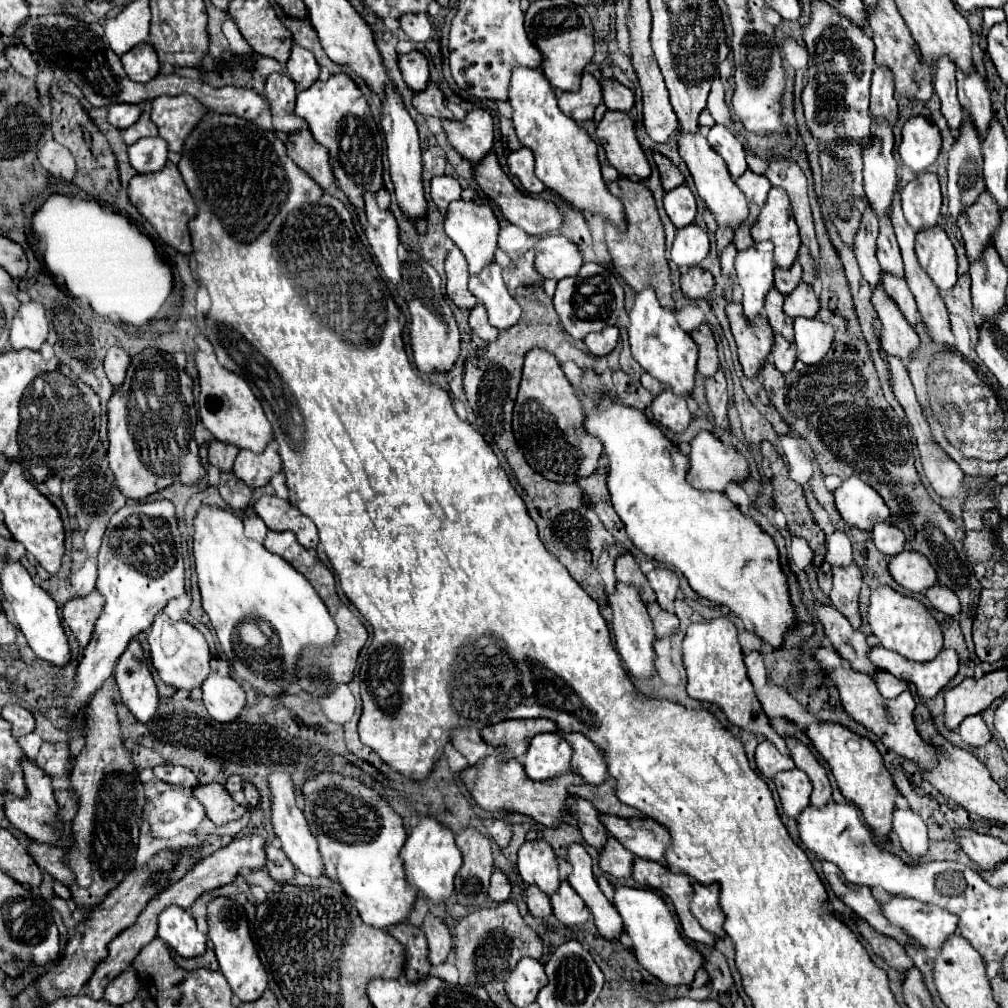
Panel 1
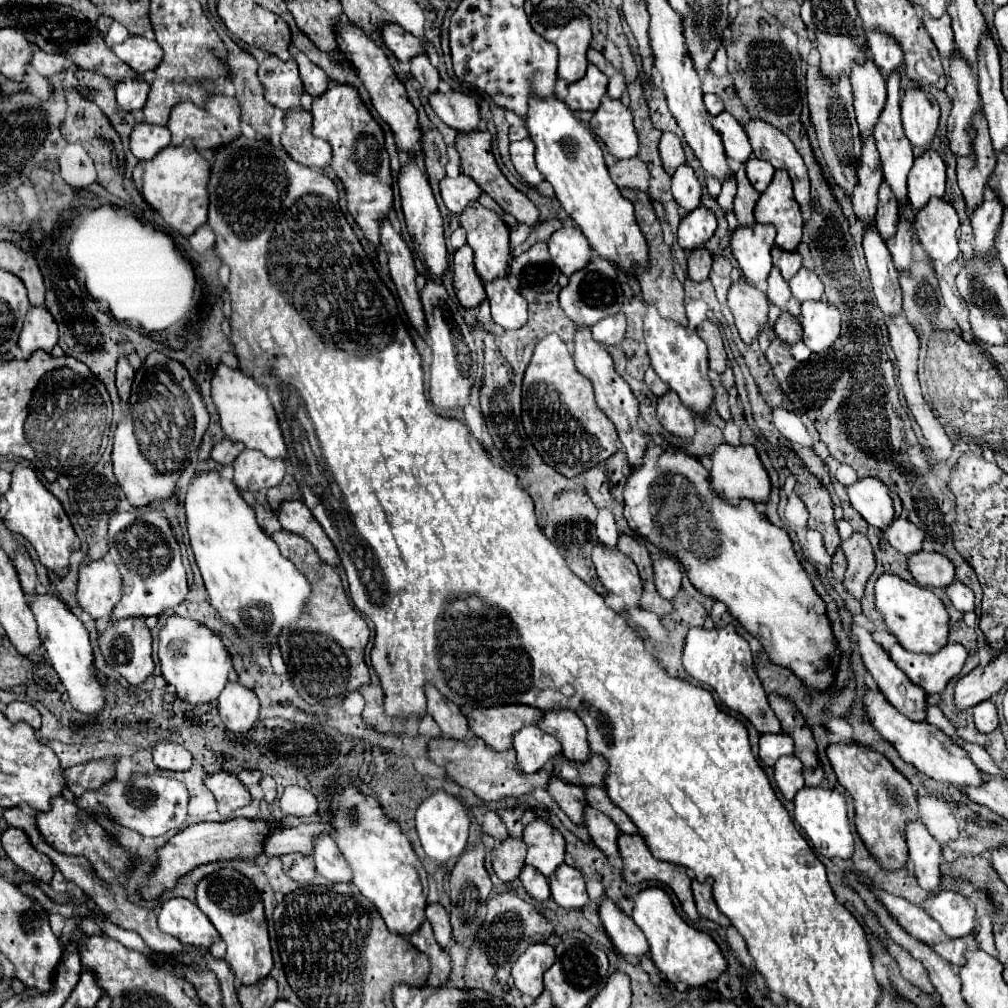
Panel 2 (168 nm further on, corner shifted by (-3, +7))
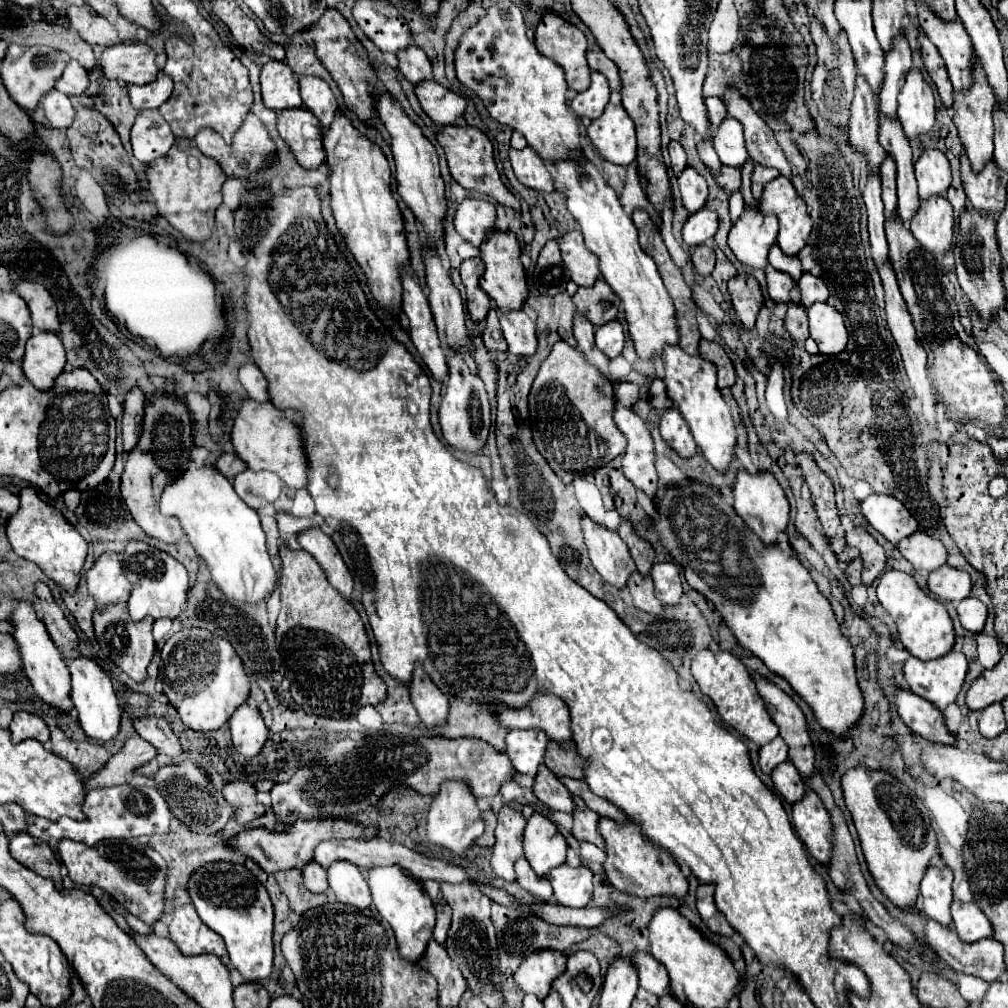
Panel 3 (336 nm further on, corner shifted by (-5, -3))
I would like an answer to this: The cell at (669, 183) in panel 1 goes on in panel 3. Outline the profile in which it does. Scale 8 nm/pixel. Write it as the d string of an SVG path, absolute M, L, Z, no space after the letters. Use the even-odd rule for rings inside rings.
M671 141L669 143L669 155L671 155L671 167L673 167L675 175L679 175L687 167L687 163L685 163L685 151L683 151L681 143Z

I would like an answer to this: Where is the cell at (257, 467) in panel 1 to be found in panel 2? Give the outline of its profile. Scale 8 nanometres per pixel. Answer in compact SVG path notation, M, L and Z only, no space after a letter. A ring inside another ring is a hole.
M245 449L233 463L235 467L235 485L239 489L261 491L281 483L285 477L285 459L269 459L261 451Z

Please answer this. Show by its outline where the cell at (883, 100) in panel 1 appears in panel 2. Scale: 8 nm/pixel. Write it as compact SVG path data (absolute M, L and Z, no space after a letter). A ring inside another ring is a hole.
M869 33L869 49L873 53L875 65L885 79L903 65L901 49L897 49L897 45L893 45L893 41L889 41L889 37L883 33Z

